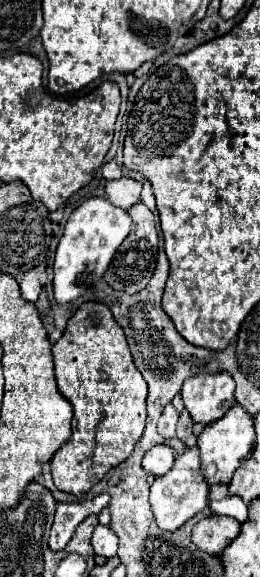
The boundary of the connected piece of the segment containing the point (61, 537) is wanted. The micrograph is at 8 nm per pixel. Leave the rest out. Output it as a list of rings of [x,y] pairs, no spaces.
[[[97,494],[95,498],[81,500],[81,502],[57,502],[49,546],[55,550],[63,550],[69,544],[75,528],[89,514],[99,514],[107,504],[109,504],[109,494]]]

